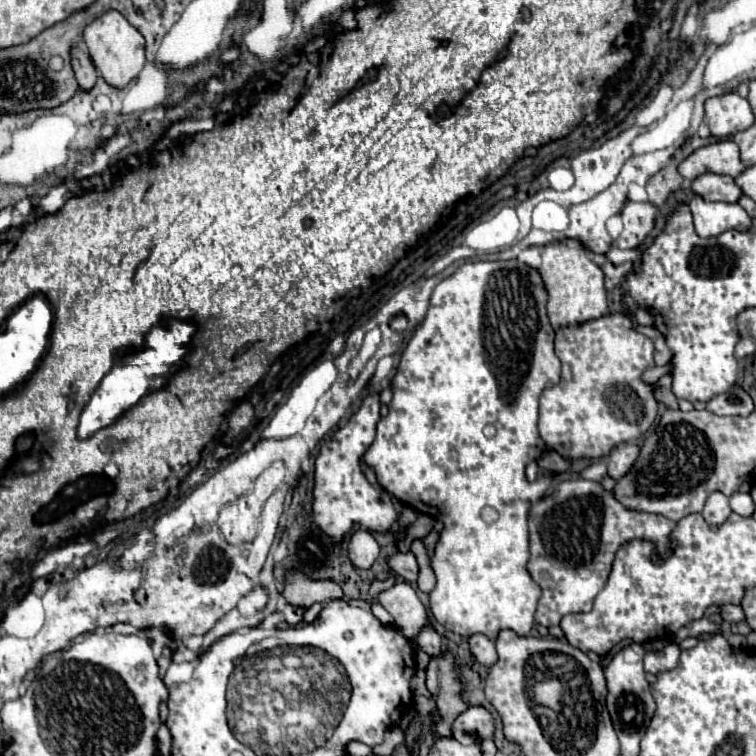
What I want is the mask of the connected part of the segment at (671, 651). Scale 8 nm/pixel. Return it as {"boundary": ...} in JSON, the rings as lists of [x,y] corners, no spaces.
{"boundary":[[[664,646],[662,650],[656,650],[656,652],[646,652],[644,656],[644,668],[646,672],[650,674],[658,674],[658,672],[666,672],[670,668],[676,668],[678,664],[678,656],[680,656],[680,648],[678,646]]]}

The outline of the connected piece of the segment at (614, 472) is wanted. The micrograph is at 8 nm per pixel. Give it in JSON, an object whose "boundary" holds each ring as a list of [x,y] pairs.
{"boundary":[[[638,444],[616,446],[608,456],[608,476],[614,480],[622,478],[630,470],[630,464],[634,464],[634,460],[638,458],[638,452],[640,452]]]}

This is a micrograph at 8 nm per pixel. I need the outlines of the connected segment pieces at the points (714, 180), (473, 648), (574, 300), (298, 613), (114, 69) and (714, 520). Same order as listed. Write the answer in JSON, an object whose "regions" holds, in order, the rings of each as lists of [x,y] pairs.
{"regions":[[[[706,172],[702,176],[696,176],[690,182],[690,188],[694,194],[702,196],[704,200],[718,200],[718,202],[736,202],[742,196],[742,190],[734,184],[730,176],[718,176],[712,172]]],[[[474,634],[468,640],[470,644],[470,652],[472,656],[482,664],[482,666],[490,666],[494,664],[494,660],[498,660],[498,654],[494,652],[494,642],[490,638],[486,638],[484,634]]],[[[566,242],[546,244],[542,250],[542,266],[538,272],[548,292],[546,310],[554,330],[570,324],[596,320],[608,312],[604,274],[590,258],[586,258],[584,248],[570,248]]],[[[286,606],[284,610],[282,610],[282,614],[284,614],[284,620],[290,624],[290,626],[296,626],[296,624],[300,624],[302,622],[302,614],[304,614],[304,608],[294,608],[294,606]]],[[[108,10],[92,24],[88,24],[84,30],[84,42],[88,46],[96,70],[114,88],[124,88],[130,80],[134,80],[140,74],[140,70],[146,64],[144,48],[140,48],[144,46],[142,34],[134,26],[130,26],[130,22],[118,10]]],[[[712,492],[706,498],[706,504],[702,508],[702,516],[710,526],[718,526],[722,524],[722,520],[726,520],[726,516],[730,514],[730,504],[728,504],[728,496],[724,496],[722,492]]]]}

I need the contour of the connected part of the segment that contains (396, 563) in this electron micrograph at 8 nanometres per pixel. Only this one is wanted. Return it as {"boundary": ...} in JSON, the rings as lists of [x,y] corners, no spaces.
{"boundary":[[[394,552],[394,554],[390,554],[386,558],[386,562],[388,562],[390,570],[394,570],[400,578],[404,578],[408,582],[416,582],[416,578],[418,578],[418,564],[416,564],[416,558],[414,558],[412,552],[406,552],[406,554]]]}

